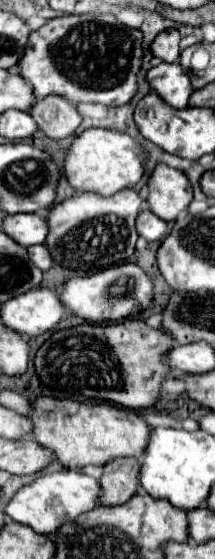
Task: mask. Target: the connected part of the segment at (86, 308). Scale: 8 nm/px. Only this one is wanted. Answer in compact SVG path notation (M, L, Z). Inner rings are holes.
M124 263L124 265L98 271L90 277L70 279L60 291L60 297L62 297L62 303L70 309L70 313L90 323L120 321L142 313L150 305L150 301L154 299L154 283L152 283L152 277L142 267L138 267L136 263Z

